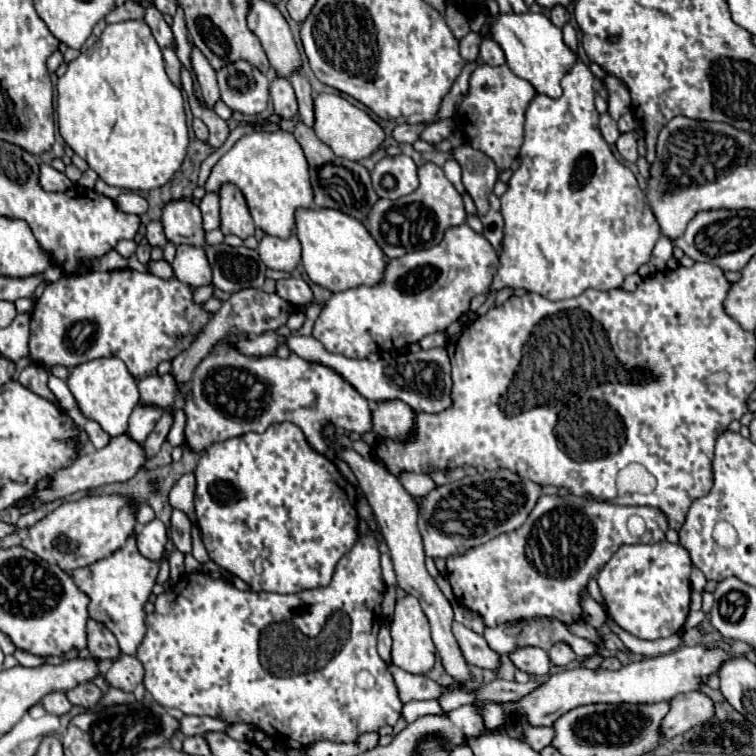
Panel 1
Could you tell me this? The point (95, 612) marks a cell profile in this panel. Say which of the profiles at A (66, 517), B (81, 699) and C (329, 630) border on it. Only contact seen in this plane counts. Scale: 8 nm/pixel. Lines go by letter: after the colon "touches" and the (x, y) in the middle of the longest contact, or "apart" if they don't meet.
A: touches (104, 557)
B: apart
C: touches (144, 634)

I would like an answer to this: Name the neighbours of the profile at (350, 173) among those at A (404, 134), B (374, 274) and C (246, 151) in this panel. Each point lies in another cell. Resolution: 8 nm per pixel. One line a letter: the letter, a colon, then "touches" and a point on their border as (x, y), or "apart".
A: apart
B: touches (343, 212)
C: touches (308, 166)

